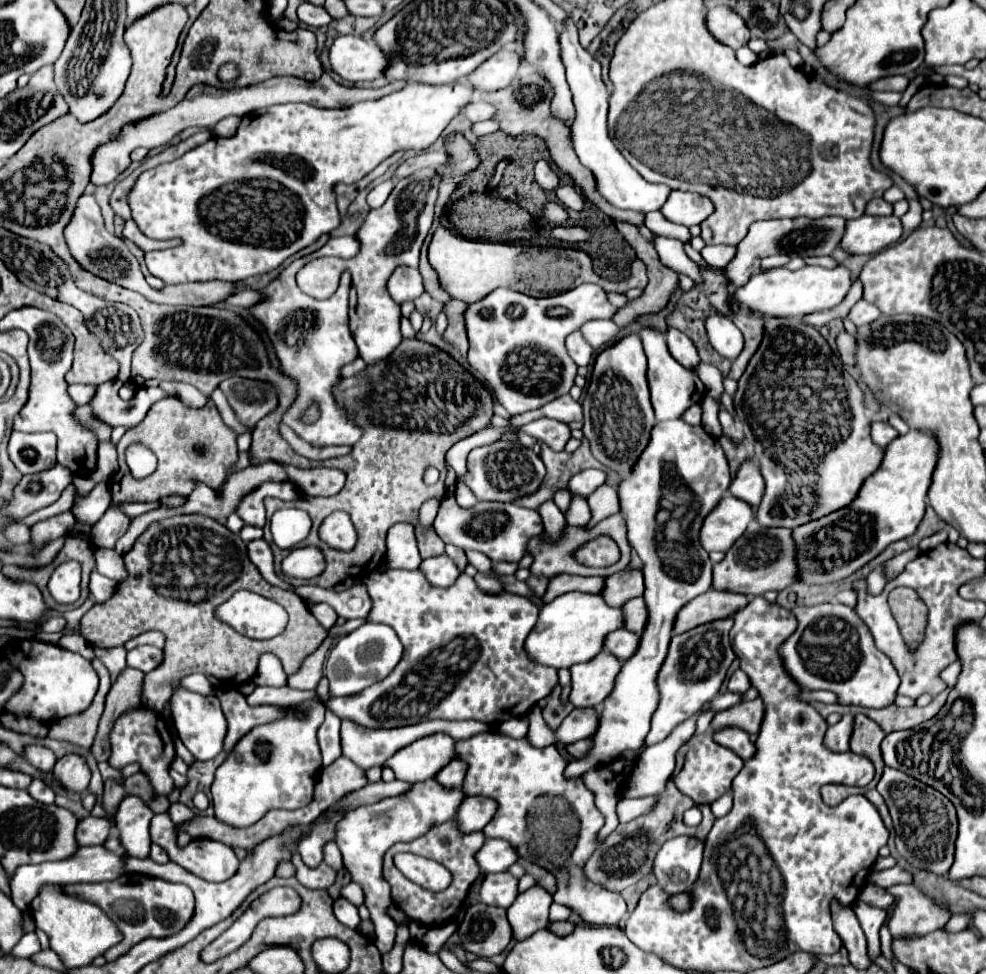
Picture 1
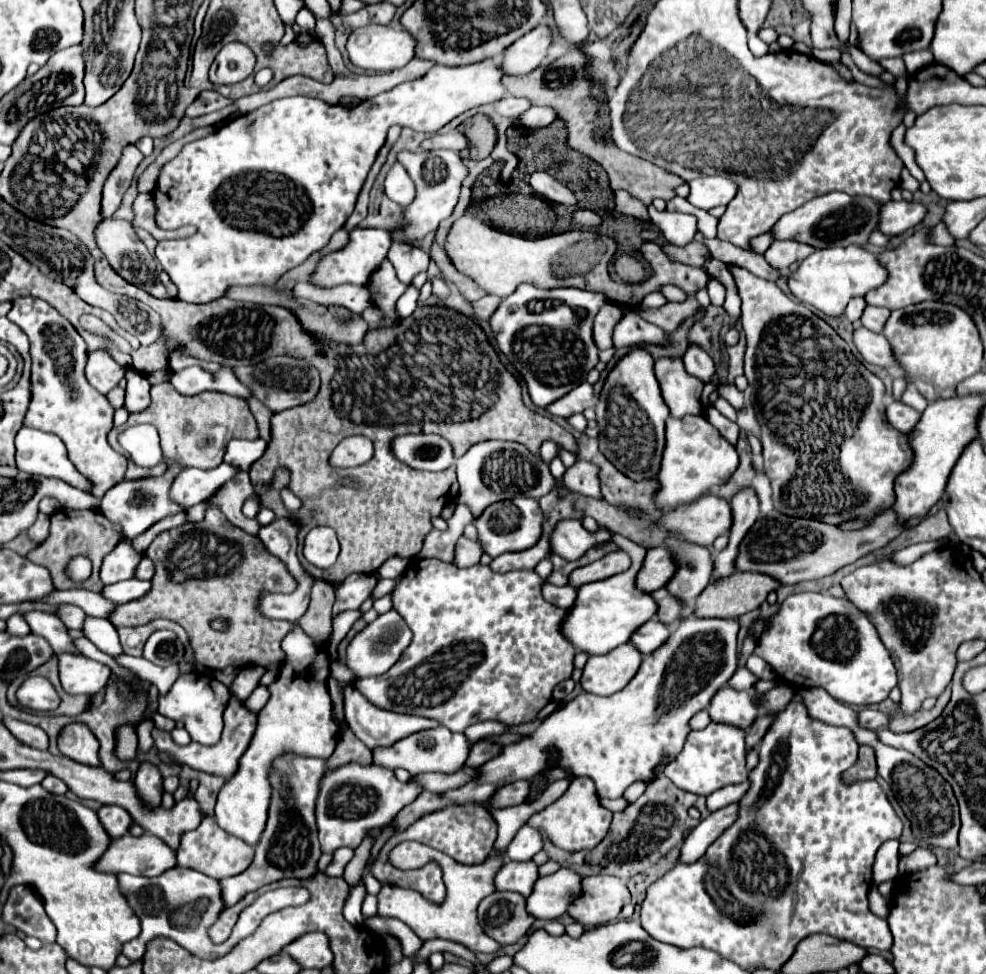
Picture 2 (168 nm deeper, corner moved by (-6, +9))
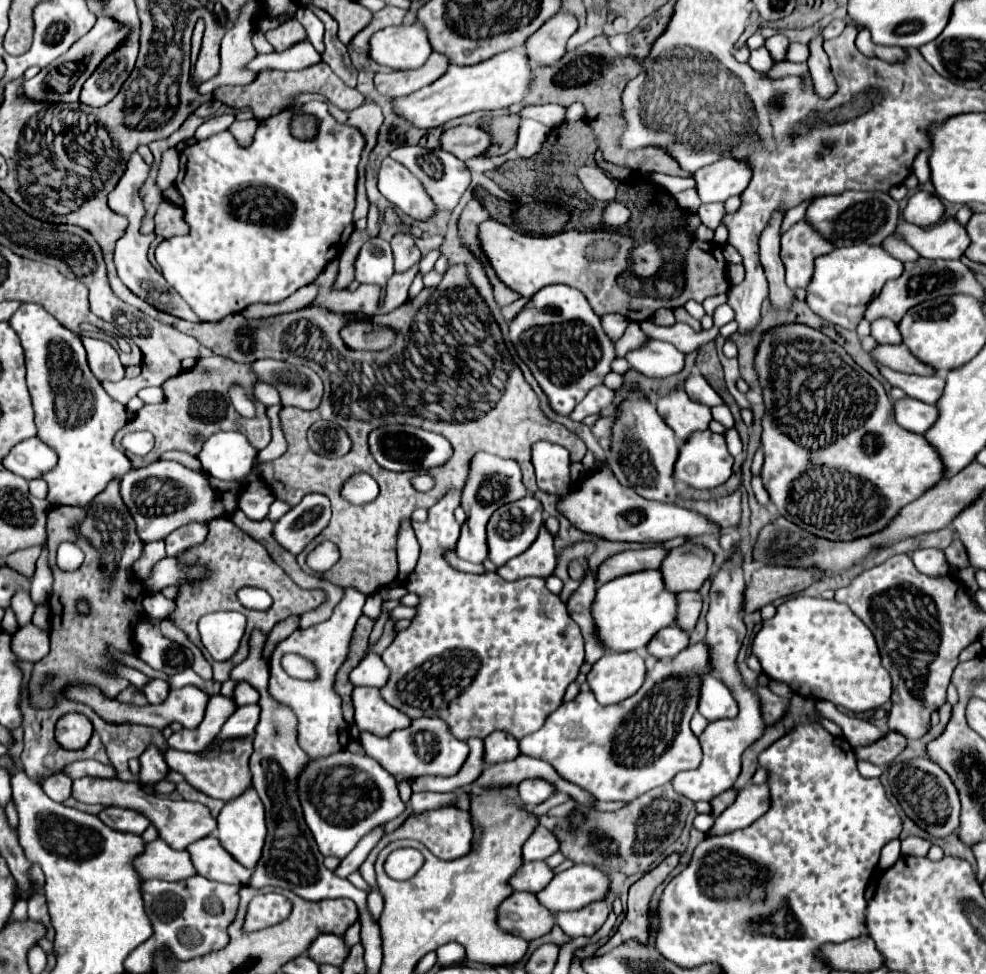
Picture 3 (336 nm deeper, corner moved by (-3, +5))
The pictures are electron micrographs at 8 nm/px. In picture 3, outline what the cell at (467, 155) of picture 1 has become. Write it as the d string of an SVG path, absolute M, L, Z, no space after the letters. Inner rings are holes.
M497 116L497 118L481 118L477 122L491 138L491 146L485 156L505 154L515 144L515 132L519 126L519 116Z

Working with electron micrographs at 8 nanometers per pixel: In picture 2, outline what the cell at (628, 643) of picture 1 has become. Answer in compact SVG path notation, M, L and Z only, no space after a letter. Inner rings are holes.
M652 618L650 622L646 622L644 626L640 626L640 630L636 630L632 634L632 644L642 652L642 654L652 654L654 650L658 650L658 646L662 646L666 640L670 638L670 626L662 624L660 620Z

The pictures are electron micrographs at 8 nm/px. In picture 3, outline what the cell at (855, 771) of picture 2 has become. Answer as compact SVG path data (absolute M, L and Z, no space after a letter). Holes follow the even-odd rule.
M889 732L883 740L871 744L871 746L857 748L855 756L857 756L857 760L869 760L871 764L887 766L889 762L893 762L897 758L897 754L903 750L905 744L907 744L907 740L901 734Z

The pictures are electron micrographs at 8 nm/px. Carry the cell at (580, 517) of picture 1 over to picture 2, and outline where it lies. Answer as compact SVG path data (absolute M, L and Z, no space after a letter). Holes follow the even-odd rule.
M614 534L614 542L622 550L634 550L632 566L626 572L618 574L618 576L606 578L602 582L590 582L590 584L580 586L576 604L568 610L570 616L562 626L566 638L578 650L588 652L588 654L608 654L616 646L622 646L622 644L630 642L630 636L644 622L652 620L656 616L656 610L658 610L658 604L654 602L654 598L650 598L648 592L642 592L642 590L636 588L636 574L642 568L642 562L644 562L644 556L646 556L646 548L630 542L624 536L616 536L616 534Z

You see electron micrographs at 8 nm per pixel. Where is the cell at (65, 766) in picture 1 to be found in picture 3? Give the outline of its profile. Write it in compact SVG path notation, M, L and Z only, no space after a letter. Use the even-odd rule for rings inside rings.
M65 714L57 722L55 740L65 750L81 750L87 746L93 734L93 726L83 714Z

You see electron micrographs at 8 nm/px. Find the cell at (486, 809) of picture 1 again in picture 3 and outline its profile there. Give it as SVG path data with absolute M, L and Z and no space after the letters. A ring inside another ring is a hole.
M523 780L517 790L523 804L541 804L555 792L555 788L545 780Z

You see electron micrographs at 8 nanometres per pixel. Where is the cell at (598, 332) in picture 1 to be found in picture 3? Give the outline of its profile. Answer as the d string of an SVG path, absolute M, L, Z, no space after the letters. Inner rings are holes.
M649 338L641 348L635 348L625 354L625 360L649 378L673 376L683 368L685 354L679 352L673 344Z

